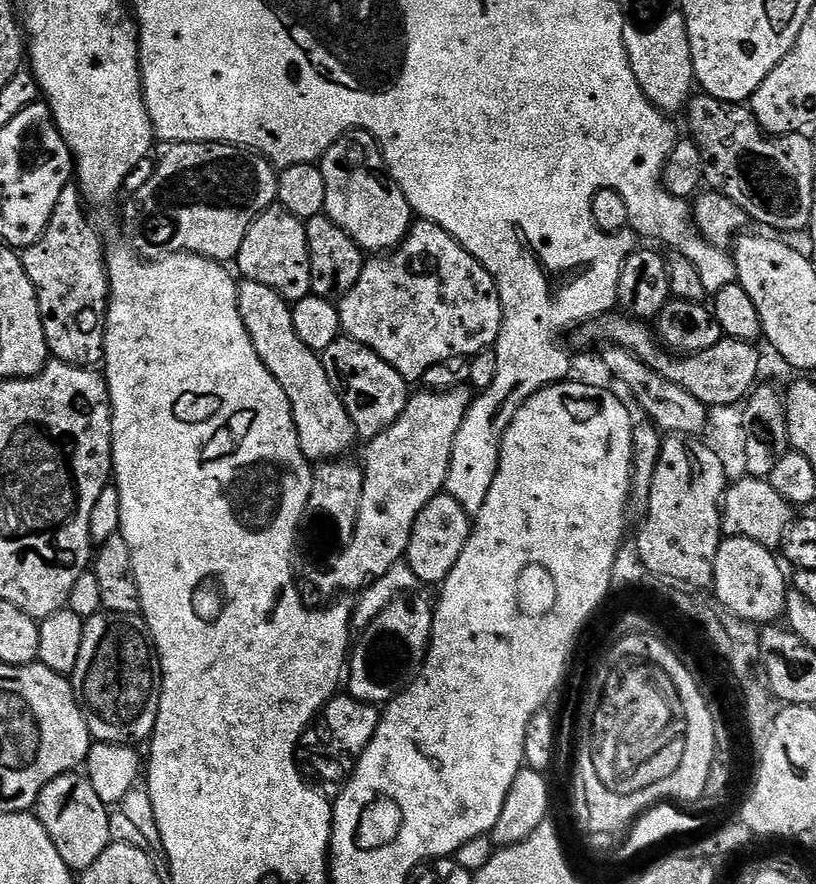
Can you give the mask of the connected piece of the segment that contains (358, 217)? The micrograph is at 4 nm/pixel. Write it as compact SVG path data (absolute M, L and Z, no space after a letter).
M353 130L344 136L339 136L330 146L330 150L326 150L326 154L320 157L318 166L322 170L322 178L326 178L326 206L324 212L337 224L342 226L342 230L346 230L346 234L350 234L354 238L354 242L359 248L364 249L368 254L388 254L399 248L401 242L408 237L408 231L412 229L414 223L414 213L410 202L406 202L406 194L402 194L402 190L392 180L392 176L388 173L388 168L384 164L384 155L380 152L380 146L376 139L369 132Z

